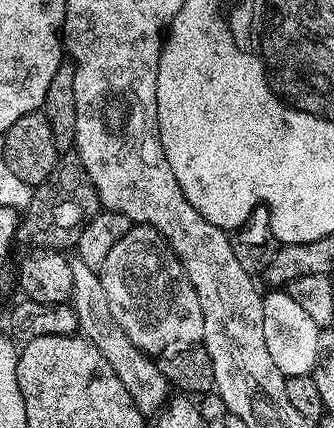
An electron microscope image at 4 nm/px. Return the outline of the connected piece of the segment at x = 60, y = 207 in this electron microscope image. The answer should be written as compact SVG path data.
M67 157L55 165L53 172L41 185L32 189L31 202L22 211L17 238L27 248L70 251L77 244L77 240L81 240L85 224L89 224L89 220L93 220L93 216L100 212L101 203L93 188L93 180L89 180L89 172L85 172L78 157Z

